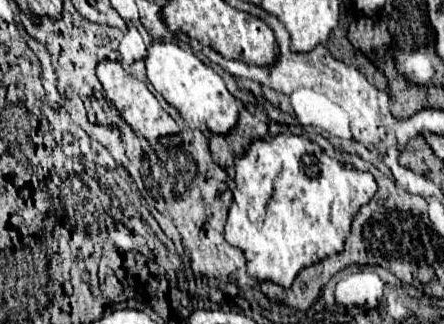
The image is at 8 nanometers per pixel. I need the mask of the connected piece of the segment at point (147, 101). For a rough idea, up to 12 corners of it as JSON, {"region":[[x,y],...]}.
{"region":[[120,61],[96,75],[124,121],[144,139],[178,131],[158,99]]}

